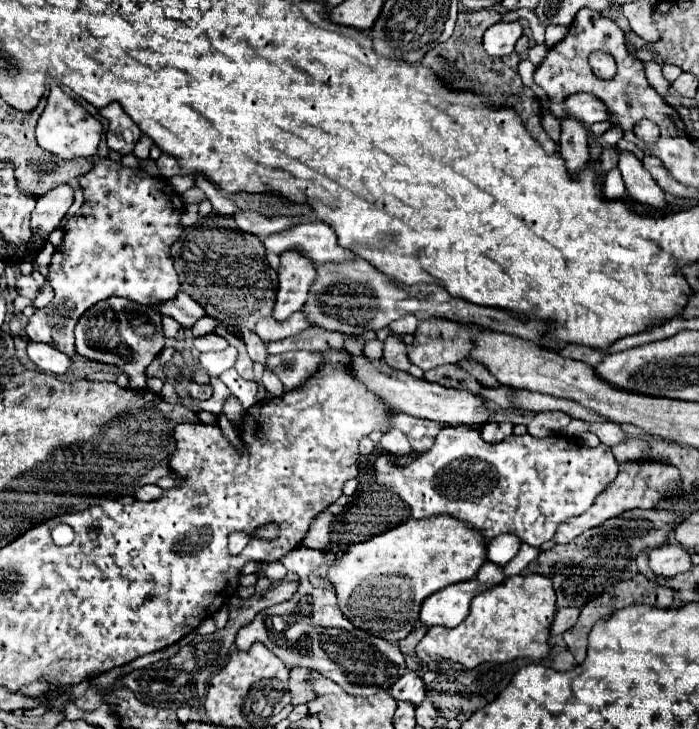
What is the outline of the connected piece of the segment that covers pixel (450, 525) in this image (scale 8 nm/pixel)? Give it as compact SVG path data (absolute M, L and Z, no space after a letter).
M447 516L427 518L427 520L409 518L403 524L379 536L349 546L343 558L335 560L329 566L327 580L331 584L331 590L337 596L339 610L347 620L351 620L357 628L391 642L409 636L413 624L419 620L419 608L425 598L429 598L431 594L435 594L435 590L441 590L449 584L457 584L473 578L483 562L485 562L483 538L479 538L479 534L471 534L471 530L463 526L463 522L455 522L453 518Z

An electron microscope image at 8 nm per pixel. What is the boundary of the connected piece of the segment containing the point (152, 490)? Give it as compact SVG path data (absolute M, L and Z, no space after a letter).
M147 484L147 486L141 486L141 488L133 494L133 498L139 500L139 502L151 502L151 500L155 500L155 498L161 496L161 494L163 494L163 490L161 490L159 486Z

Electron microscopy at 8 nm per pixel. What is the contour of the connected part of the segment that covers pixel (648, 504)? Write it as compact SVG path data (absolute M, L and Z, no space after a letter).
M625 462L619 466L619 474L617 478L611 482L611 486L595 500L595 504L575 516L575 518L569 518L565 522L559 524L555 536L553 536L553 542L555 544L567 544L571 542L573 538L577 538L581 532L589 530L589 528L595 528L599 526L601 522L609 520L609 518L615 518L627 510L633 510L633 508L653 508L659 500L667 498L679 484L679 472L675 470L675 466L669 466L669 464L657 464L657 462Z

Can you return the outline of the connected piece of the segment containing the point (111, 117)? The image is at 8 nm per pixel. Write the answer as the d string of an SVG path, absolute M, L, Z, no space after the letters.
M113 102L111 106L99 110L99 114L101 114L105 120L109 120L109 122L107 122L107 134L105 134L107 146L109 146L111 150L119 152L119 154L131 154L133 148L135 148L135 144L137 144L139 138L141 138L141 130L139 130L139 126L135 126L135 122L133 122L129 116L125 116L121 110L123 110L123 108L121 108L117 102Z

